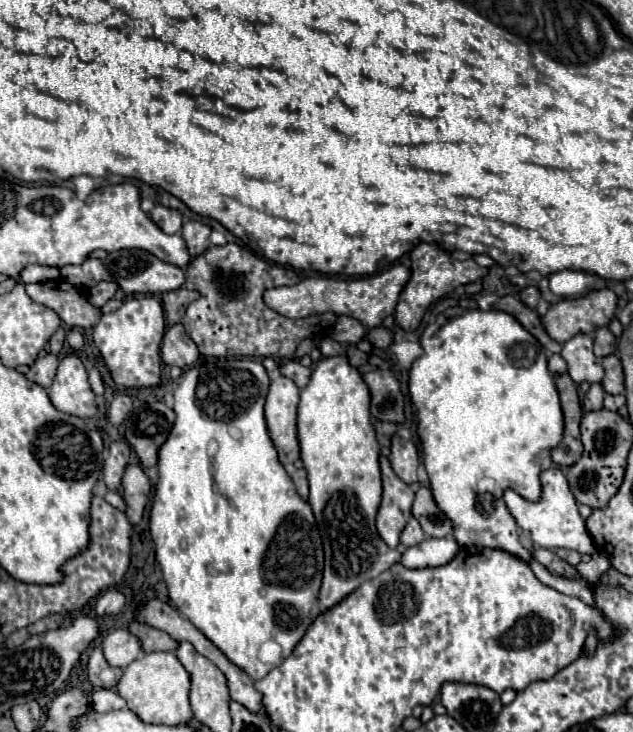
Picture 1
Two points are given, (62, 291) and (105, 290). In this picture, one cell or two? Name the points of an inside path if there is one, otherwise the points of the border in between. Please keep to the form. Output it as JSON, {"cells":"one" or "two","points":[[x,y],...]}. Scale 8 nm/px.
{"cells":"two","points":[[86,293],[88,296],[89,303],[91,303],[91,305],[94,305],[95,307],[100,308]]}

